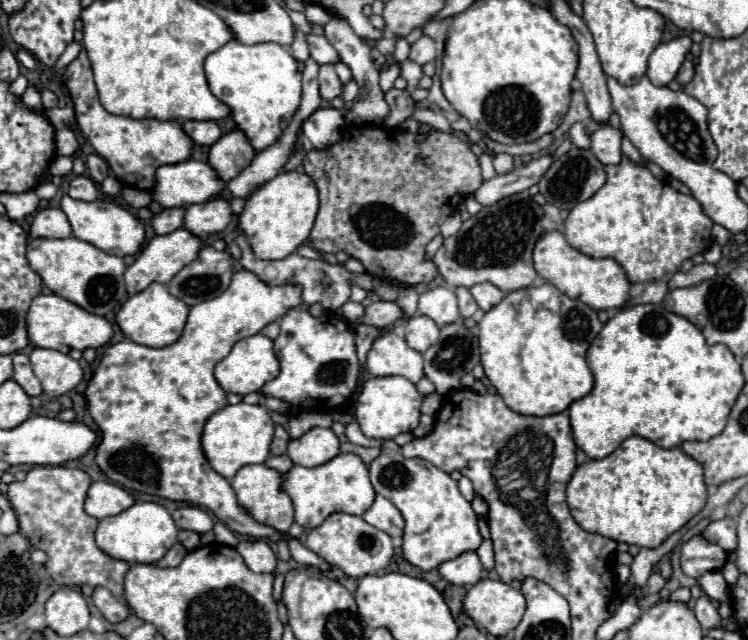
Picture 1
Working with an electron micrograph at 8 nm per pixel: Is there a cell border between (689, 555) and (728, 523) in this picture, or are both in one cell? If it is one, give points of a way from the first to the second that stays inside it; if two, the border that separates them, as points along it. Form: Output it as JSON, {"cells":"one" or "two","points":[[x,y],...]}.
{"cells":"two","points":[[702,532],[703,535],[709,541],[719,544],[722,548],[724,548],[724,550],[726,550],[726,552],[729,553]]}

